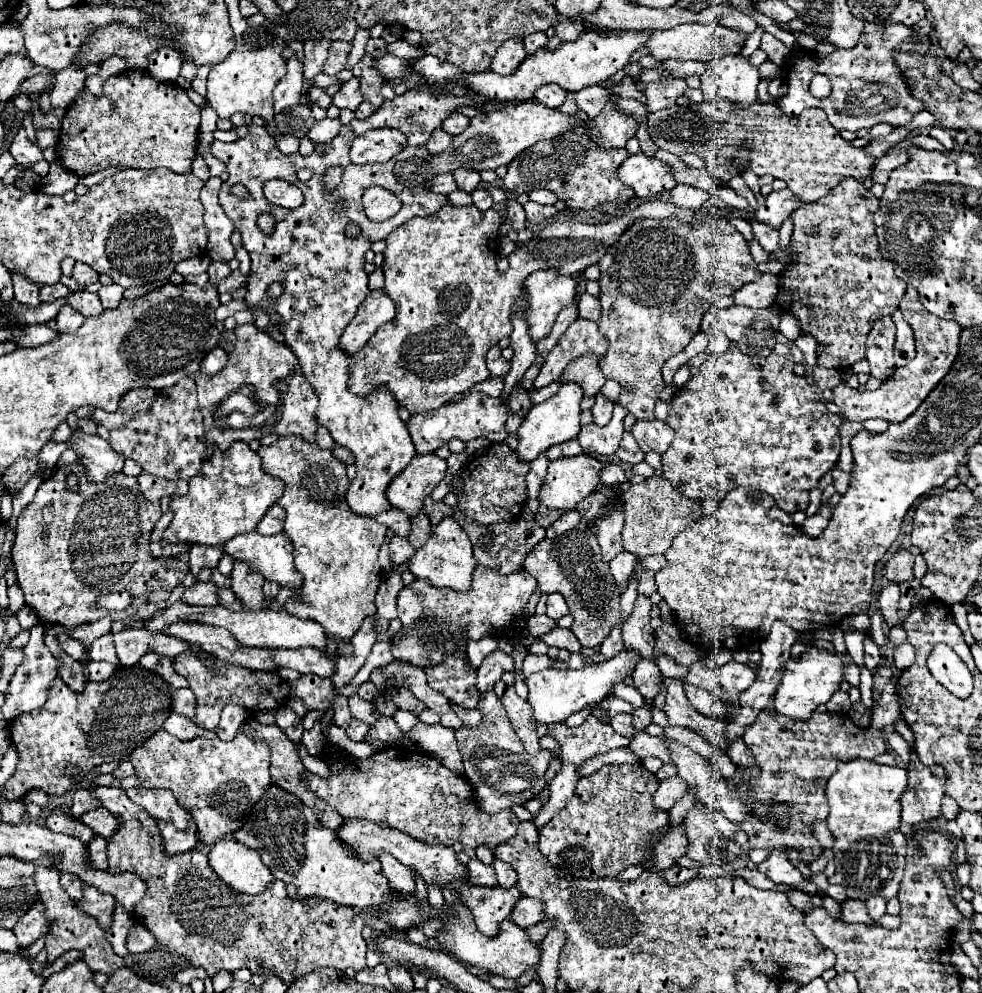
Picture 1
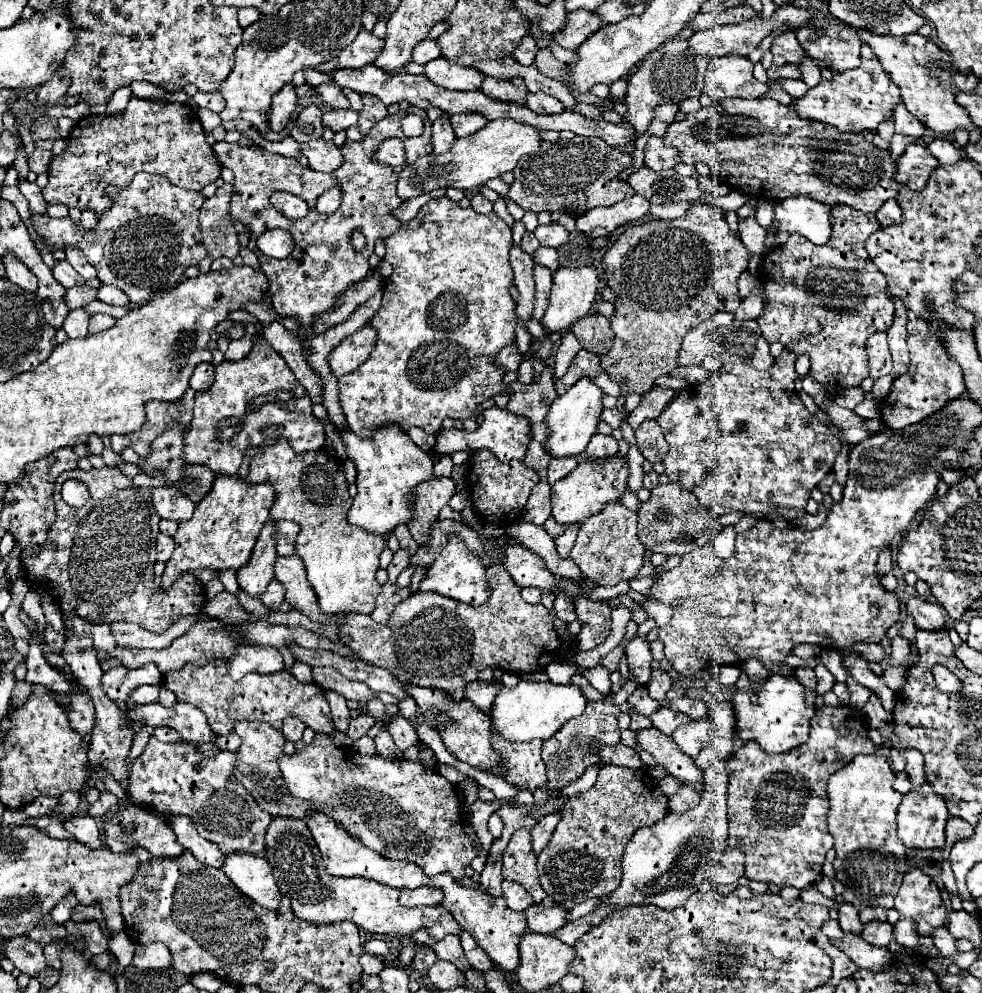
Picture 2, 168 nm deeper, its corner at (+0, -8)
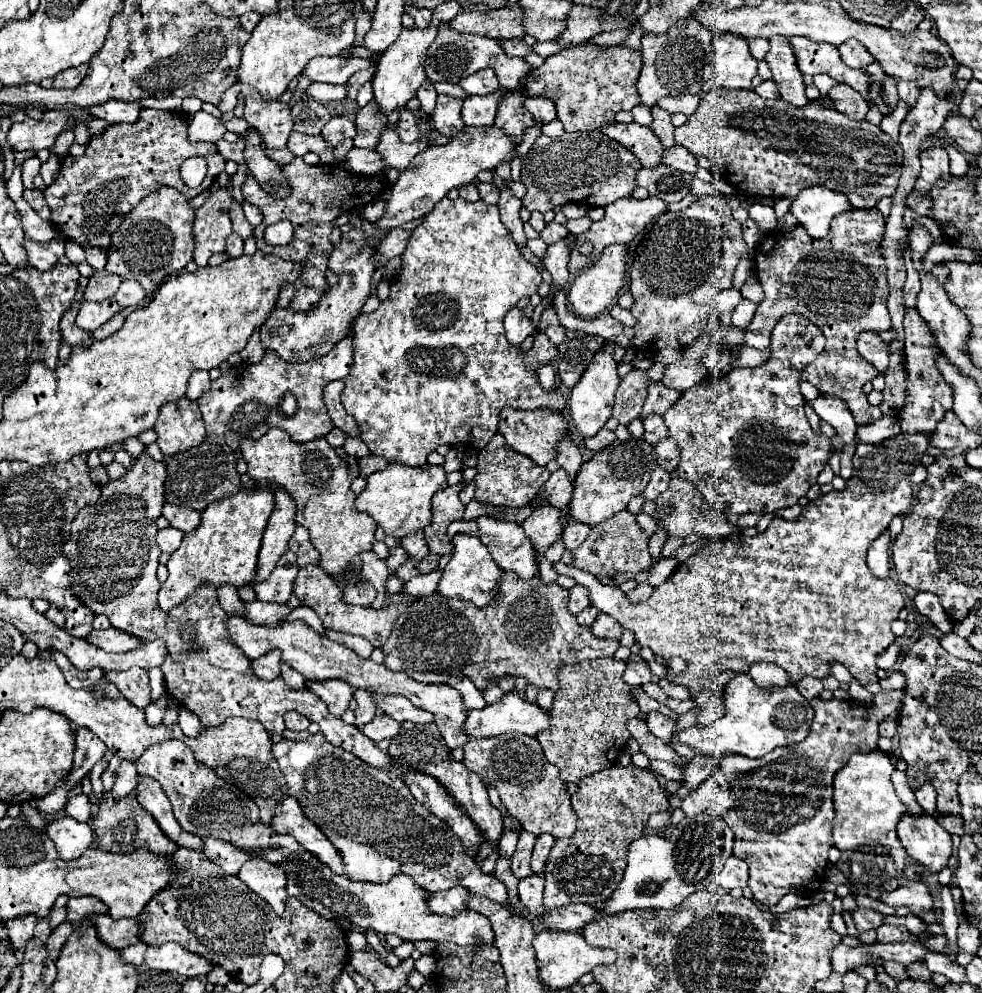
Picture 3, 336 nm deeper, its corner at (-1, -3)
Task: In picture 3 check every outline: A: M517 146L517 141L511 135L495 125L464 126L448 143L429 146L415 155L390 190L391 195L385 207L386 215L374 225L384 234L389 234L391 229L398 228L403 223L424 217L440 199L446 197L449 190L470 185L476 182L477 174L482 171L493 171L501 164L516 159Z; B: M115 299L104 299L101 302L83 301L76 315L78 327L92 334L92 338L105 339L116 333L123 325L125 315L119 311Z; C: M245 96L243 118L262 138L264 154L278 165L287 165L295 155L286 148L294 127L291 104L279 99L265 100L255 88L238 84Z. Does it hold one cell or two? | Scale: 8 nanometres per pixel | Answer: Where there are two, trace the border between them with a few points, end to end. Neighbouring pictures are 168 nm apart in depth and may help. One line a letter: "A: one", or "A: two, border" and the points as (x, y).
A: one
B: two, border (118, 312), (99, 325), (92, 333)
C: two, border (262, 140), (271, 148), (285, 147)

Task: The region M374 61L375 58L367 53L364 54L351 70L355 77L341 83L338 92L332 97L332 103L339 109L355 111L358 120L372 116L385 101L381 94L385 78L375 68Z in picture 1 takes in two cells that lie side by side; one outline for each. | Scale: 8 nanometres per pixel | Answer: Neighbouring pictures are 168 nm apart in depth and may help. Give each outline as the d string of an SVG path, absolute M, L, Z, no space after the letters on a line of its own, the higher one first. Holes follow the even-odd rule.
M366 53L351 70L355 77L360 79L360 90L363 97L362 103L358 105L355 111L355 117L358 120L372 116L385 101L381 94L381 87L385 78L375 68L374 61L375 58Z
M353 77L352 80L341 83L336 95L332 97L332 103L339 109L356 111L362 103L363 97L360 90L360 79Z

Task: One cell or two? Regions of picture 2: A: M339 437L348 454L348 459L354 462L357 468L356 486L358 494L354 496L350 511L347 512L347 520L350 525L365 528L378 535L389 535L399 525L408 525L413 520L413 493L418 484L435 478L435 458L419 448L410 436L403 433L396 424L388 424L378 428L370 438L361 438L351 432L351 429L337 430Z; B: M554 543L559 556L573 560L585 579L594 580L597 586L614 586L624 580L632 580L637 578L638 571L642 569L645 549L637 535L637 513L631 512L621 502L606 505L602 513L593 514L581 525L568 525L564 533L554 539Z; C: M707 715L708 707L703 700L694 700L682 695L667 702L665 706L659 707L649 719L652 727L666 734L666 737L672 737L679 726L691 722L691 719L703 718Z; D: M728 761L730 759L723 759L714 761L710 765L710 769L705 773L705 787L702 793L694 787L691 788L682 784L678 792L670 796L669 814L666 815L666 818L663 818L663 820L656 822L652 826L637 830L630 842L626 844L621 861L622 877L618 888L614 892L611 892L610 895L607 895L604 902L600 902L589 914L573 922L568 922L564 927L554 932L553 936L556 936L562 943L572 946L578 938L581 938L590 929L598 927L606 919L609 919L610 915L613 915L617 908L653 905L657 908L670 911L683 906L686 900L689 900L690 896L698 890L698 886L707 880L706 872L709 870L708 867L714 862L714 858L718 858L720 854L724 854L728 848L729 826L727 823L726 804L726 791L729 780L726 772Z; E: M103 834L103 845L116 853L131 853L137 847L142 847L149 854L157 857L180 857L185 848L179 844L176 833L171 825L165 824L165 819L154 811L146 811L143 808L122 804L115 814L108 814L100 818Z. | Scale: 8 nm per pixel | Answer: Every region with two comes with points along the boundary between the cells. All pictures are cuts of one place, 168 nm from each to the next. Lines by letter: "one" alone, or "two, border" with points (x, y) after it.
A: one
B: two, border (580, 525), (568, 554), (569, 558)
C: two, border (664, 706), (673, 711), (679, 711), (690, 719)
D: two, border (702, 793), (696, 805), (682, 812), (669, 812)
E: one

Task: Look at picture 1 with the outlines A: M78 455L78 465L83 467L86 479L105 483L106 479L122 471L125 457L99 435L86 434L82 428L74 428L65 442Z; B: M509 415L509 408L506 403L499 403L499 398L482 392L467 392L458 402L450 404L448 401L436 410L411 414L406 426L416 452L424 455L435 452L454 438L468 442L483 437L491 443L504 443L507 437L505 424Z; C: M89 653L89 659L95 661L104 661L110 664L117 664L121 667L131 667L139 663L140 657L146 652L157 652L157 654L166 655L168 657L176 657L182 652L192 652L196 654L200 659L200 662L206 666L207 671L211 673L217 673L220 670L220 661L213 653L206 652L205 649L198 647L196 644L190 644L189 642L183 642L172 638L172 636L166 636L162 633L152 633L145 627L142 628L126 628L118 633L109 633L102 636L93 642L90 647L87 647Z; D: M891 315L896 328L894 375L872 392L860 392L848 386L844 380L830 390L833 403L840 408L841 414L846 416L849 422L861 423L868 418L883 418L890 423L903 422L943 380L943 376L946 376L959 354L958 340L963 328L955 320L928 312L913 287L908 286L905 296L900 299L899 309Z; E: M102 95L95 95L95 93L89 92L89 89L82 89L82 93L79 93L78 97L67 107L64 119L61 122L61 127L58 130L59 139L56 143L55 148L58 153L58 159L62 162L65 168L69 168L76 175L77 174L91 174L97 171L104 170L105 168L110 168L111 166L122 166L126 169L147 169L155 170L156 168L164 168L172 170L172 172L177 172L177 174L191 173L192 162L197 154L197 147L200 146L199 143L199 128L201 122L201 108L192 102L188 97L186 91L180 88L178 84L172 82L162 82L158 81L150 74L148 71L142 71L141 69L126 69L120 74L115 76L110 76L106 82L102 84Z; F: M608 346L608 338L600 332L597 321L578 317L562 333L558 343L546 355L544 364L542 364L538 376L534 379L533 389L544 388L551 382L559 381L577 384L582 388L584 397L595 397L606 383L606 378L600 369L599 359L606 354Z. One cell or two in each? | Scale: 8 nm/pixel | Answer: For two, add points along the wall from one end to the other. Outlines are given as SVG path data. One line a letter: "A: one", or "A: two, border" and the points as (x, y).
A: one
B: one
C: two, border (112, 634), (113, 646), (119, 660), (119, 665)
D: two, border (899, 309), (901, 315), (913, 331), (915, 354), (906, 365), (896, 368)
E: one
F: two, border (599, 358), (593, 354), (580, 355), (564, 369), (558, 378), (559, 380)

